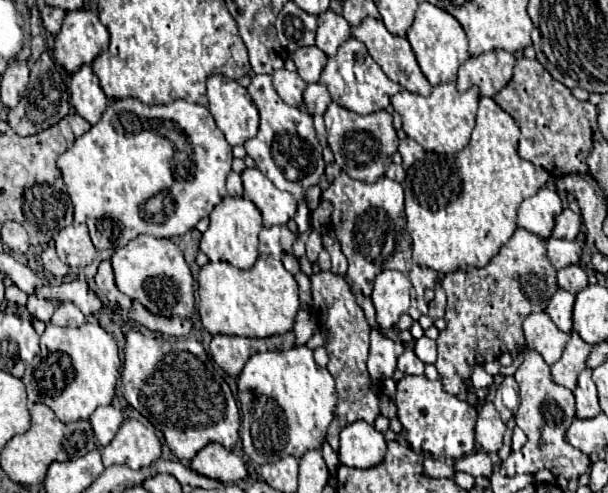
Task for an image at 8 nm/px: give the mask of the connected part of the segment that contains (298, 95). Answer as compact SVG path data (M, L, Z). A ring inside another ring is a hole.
M278 69L272 73L272 77L274 77L274 89L284 103L294 107L302 105L302 93L306 89L306 81L296 71Z

